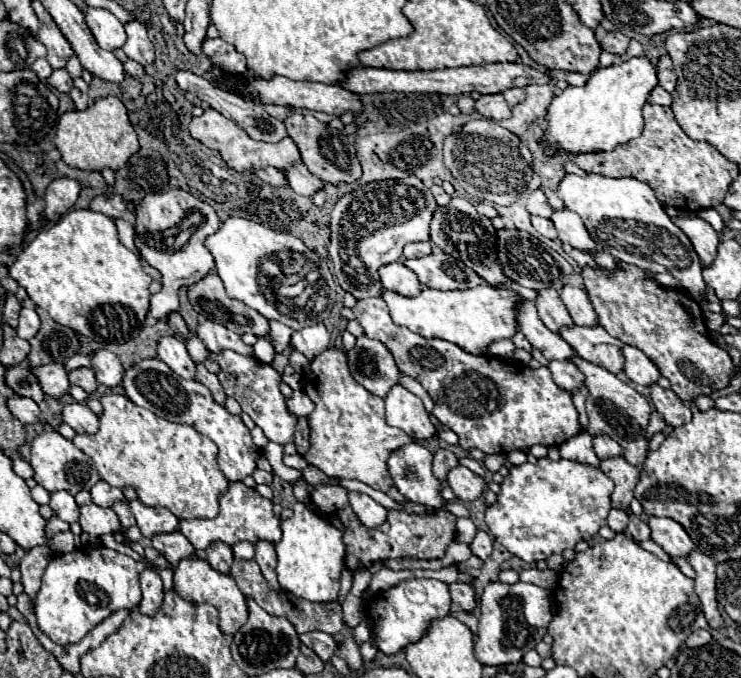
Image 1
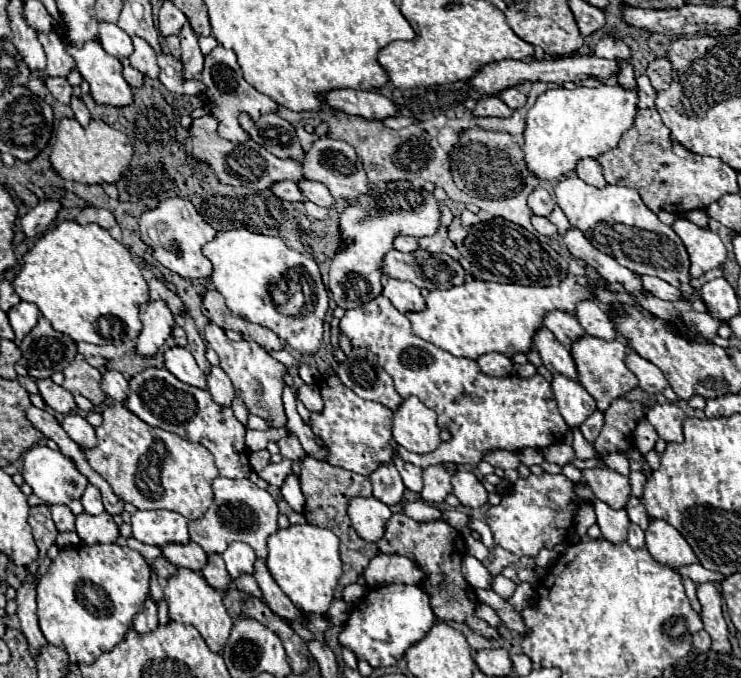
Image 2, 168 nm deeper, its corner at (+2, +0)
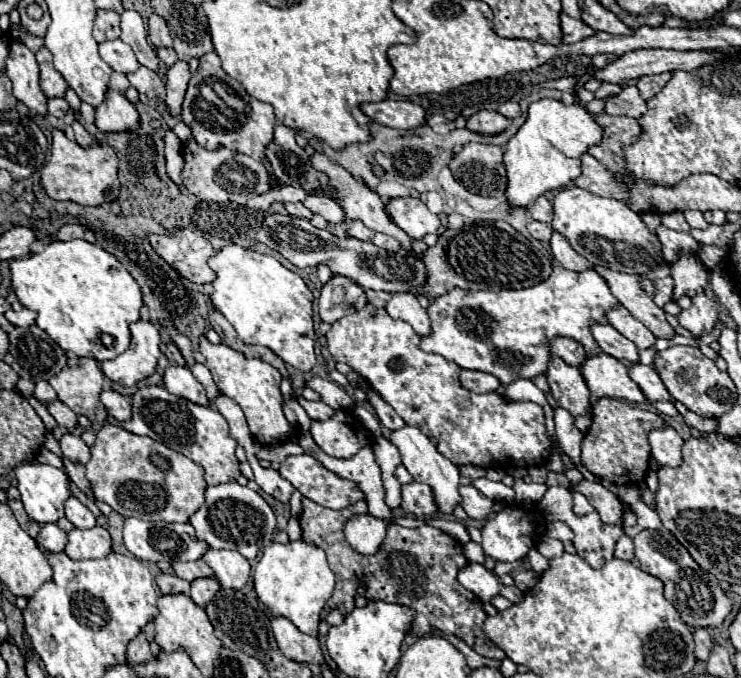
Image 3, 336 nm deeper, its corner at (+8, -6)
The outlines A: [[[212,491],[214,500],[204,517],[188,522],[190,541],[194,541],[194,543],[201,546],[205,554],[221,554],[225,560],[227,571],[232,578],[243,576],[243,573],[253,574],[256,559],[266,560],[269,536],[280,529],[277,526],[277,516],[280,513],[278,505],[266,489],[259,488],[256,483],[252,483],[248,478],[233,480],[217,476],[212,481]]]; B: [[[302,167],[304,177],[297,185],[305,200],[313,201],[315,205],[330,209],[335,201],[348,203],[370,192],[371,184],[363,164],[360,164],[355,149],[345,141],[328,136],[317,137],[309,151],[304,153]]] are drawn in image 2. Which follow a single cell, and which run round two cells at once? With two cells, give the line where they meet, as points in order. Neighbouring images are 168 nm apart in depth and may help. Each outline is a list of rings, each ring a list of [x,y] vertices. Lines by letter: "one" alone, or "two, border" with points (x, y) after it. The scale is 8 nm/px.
A: two, border (220, 553), (232, 542), (242, 541), (258, 557)
B: two, border (304, 175), (308, 179), (314, 179), (321, 183), (335, 200)

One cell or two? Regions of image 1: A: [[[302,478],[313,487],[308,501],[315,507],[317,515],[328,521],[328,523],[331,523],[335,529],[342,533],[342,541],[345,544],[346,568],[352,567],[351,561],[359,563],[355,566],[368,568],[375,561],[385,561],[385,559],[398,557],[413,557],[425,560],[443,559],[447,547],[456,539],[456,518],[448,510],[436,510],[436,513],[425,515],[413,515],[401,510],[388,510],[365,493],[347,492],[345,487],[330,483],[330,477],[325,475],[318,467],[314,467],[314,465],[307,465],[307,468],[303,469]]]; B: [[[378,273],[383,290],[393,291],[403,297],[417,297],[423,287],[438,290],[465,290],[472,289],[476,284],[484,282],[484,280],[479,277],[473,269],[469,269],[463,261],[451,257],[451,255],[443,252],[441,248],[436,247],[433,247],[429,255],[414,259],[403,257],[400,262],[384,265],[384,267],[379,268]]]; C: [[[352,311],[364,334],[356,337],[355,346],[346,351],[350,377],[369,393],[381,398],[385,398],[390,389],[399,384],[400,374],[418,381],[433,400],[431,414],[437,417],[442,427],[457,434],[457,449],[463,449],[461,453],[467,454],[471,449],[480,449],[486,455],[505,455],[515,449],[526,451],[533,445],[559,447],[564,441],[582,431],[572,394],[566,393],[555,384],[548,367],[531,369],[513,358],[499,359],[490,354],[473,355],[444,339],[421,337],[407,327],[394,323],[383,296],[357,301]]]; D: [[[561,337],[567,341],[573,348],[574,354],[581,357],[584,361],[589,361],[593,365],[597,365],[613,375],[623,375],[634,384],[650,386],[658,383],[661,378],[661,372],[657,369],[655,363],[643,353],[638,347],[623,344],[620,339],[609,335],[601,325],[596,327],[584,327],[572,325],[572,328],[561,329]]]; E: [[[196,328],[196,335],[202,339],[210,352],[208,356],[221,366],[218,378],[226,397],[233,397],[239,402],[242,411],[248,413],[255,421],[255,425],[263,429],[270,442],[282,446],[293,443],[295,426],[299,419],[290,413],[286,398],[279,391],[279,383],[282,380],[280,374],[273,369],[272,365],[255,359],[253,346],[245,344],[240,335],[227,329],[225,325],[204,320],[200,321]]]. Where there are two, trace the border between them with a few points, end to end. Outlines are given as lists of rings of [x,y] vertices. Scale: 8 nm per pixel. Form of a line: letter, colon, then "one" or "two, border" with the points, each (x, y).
A: two, border (348, 492), (349, 507), (367, 528), (374, 528), (382, 523), (389, 510)
B: two, border (401, 261), (413, 273), (423, 286)
C: two, border (364, 335), (376, 338), (384, 346), (390, 353), (400, 373)
D: two, border (624, 344), (622, 347), (622, 355), (624, 357), (623, 374)
E: two, border (210, 352), (220, 352), (229, 349), (253, 358)

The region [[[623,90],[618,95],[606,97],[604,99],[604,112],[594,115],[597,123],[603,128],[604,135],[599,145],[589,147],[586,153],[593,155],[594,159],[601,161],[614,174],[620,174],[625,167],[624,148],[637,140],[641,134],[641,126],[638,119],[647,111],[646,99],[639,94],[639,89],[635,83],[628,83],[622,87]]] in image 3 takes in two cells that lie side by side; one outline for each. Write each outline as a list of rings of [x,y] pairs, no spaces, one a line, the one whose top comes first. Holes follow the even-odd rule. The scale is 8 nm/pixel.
[[[628,83],[622,87],[618,95],[604,99],[604,112],[607,115],[626,116],[635,120],[647,111],[646,99],[639,94],[635,83]]]
[[[602,112],[594,117],[603,128],[604,135],[599,145],[589,147],[586,153],[601,161],[614,174],[620,174],[625,167],[624,148],[637,140],[641,126],[634,118],[626,116]]]

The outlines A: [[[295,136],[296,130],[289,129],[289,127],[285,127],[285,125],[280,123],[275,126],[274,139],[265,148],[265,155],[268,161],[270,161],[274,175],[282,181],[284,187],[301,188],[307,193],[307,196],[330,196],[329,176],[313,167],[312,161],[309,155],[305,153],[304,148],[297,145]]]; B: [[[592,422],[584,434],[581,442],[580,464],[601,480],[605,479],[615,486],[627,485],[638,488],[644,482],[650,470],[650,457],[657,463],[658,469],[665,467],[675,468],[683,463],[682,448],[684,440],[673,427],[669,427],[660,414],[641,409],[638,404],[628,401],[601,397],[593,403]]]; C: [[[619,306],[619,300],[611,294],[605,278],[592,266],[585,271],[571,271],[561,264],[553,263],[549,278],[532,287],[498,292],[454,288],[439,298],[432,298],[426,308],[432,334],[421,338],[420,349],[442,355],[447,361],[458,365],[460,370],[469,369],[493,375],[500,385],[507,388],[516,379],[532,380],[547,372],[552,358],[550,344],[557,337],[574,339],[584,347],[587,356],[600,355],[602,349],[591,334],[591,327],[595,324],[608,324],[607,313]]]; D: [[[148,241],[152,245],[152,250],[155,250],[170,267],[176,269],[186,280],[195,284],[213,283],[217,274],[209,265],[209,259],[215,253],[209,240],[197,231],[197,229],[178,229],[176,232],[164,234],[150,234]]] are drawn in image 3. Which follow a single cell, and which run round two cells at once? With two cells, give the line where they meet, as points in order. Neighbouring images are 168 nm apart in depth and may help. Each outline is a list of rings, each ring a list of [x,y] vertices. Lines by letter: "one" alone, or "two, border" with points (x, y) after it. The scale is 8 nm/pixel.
A: one
B: two, border (667, 426), (654, 428), (648, 433), (647, 438), (652, 455)
C: one
D: one

